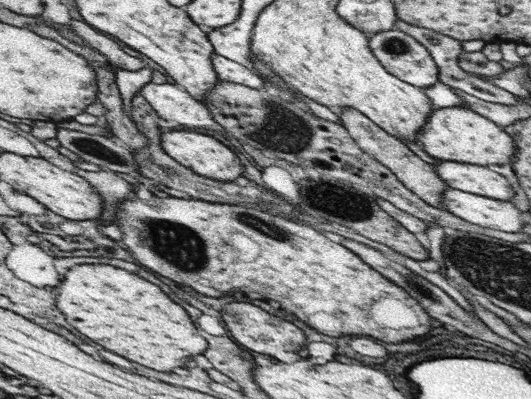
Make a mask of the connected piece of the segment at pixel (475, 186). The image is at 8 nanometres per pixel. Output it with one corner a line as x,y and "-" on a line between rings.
438,160
433,168
452,189
502,201
508,201
515,194
506,176
498,174
496,168
444,160

